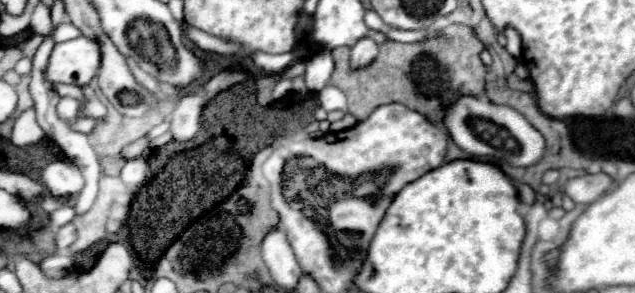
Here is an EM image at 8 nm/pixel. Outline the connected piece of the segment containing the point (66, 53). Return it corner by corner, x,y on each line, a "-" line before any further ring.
85,36
53,46
47,64
47,80
53,84
85,86
99,70
99,46

